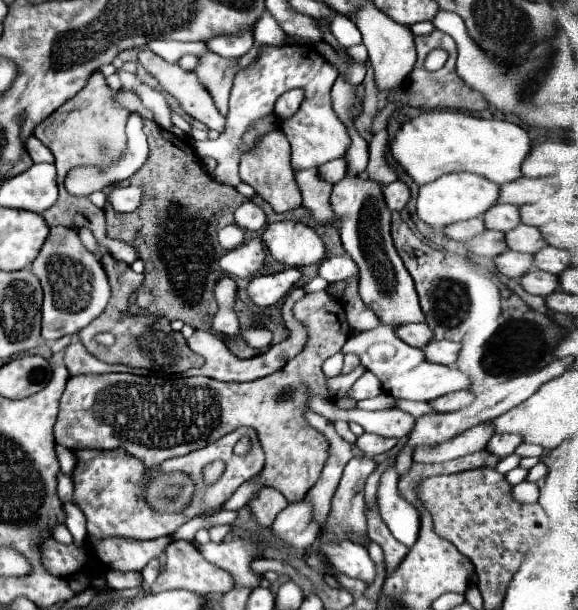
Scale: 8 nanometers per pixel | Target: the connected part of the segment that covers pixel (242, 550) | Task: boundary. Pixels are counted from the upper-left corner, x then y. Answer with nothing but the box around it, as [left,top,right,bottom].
[199,540,259,586]

